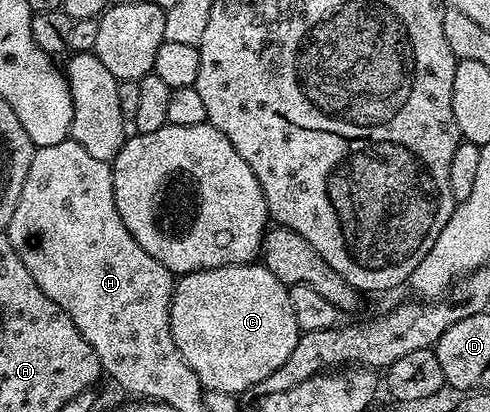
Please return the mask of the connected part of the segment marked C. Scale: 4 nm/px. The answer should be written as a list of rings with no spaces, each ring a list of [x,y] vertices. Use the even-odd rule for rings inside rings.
[[[263,264],[211,268],[183,274],[176,279],[169,309],[171,336],[175,336],[175,344],[183,360],[191,364],[205,390],[241,396],[244,390],[252,391],[259,380],[267,380],[267,376],[271,376],[271,372],[275,372],[275,368],[281,367],[287,356],[291,356],[302,330],[296,324],[289,289],[275,280]]]

